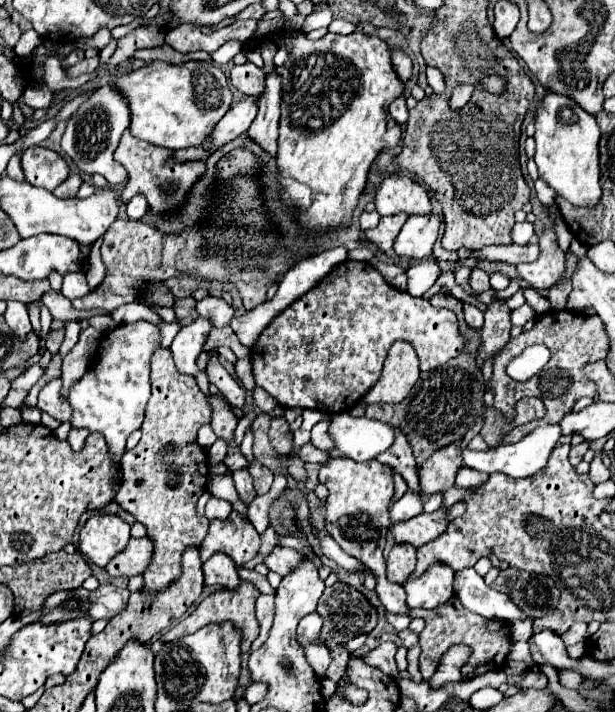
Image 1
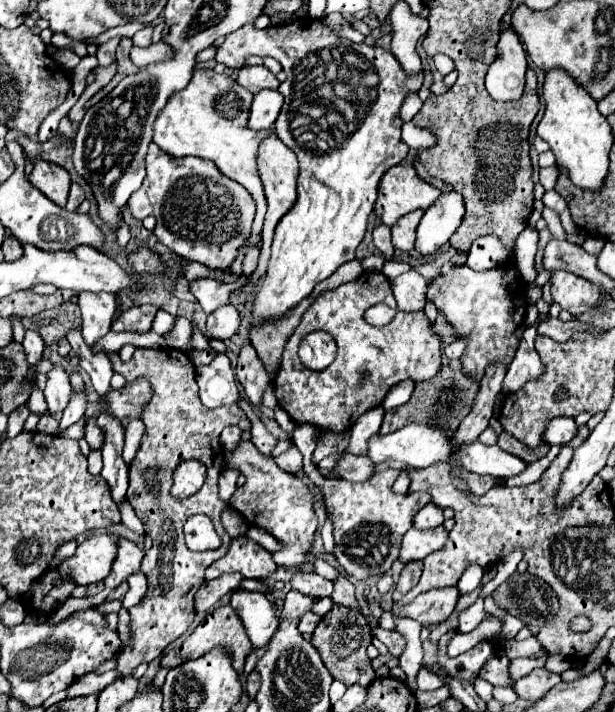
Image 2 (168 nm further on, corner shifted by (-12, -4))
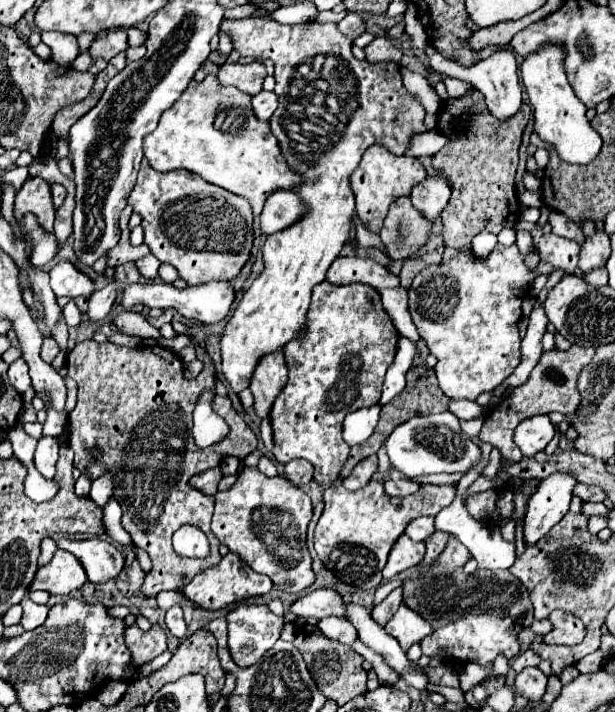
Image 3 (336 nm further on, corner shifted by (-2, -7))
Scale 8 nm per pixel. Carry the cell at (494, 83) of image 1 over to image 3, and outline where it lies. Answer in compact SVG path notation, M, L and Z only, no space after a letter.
M428 45L426 55L428 55L428 61L430 61L430 65L432 65L434 71L442 73L444 77L454 77L462 81L468 81L468 83L472 83L478 91L482 91L482 95L486 97L488 109L490 109L498 119L512 117L512 115L520 109L520 105L522 105L522 89L520 89L520 83L518 83L518 65L516 65L516 55L514 55L514 51L498 49L498 51L492 53L488 59L484 59L484 61L472 65L472 67L462 67L462 65L458 65L456 61L438 55L432 45Z

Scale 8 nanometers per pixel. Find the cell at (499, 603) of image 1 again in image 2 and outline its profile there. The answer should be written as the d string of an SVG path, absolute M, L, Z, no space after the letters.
M468 566L458 582L460 594L470 594L474 590L474 586L480 584L480 580L482 580L482 568L480 566Z

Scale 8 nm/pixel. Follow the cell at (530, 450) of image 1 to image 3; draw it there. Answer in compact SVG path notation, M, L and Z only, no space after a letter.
M450 411L428 417L414 417L398 425L384 441L384 449L392 467L406 477L424 477L432 473L464 475L484 459L482 449L476 443L472 443L462 431L458 431L458 417Z

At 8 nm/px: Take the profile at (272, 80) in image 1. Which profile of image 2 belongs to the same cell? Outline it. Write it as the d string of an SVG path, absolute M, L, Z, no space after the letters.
M270 130L270 136L260 144L260 152L258 152L258 168L260 168L260 178L264 182L264 190L266 190L266 200L268 200L268 212L266 212L266 220L264 220L264 228L262 228L262 250L258 260L258 268L254 271L251 278L246 284L232 292L239 295L243 288L247 285L255 285L261 276L266 272L266 260L270 258L270 244L272 244L272 234L276 224L280 222L280 218L292 208L292 204L296 202L296 178L298 178L298 160L296 154L292 150L288 150L274 134L274 130Z

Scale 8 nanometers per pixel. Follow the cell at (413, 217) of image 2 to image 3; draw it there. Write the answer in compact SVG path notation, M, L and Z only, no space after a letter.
M402 197L390 207L380 239L392 259L406 259L426 243L430 227L432 223L412 207L410 197Z

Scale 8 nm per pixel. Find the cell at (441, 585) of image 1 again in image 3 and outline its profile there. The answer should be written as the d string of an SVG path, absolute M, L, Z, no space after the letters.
M400 605L400 609L394 613L394 617L384 625L386 633L398 639L404 651L410 649L412 643L422 641L432 631L430 621L426 621L418 611L410 609L408 605Z

